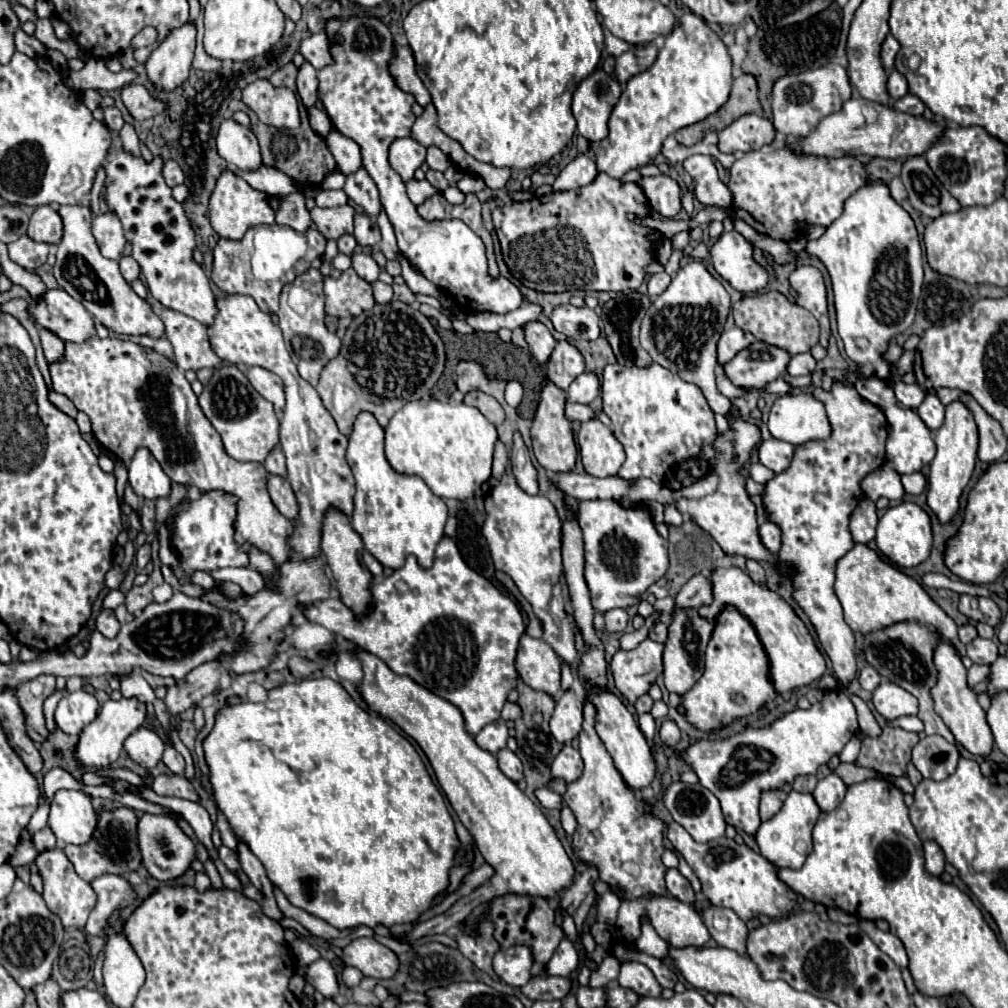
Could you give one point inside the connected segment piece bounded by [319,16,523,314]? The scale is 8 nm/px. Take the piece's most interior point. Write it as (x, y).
(359, 95)

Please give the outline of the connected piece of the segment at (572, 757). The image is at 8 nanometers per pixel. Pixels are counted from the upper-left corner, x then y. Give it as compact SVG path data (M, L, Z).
M569 744L563 746L559 756L551 764L553 778L559 778L565 784L571 784L581 776L581 772L583 772L583 760L579 756L579 750L571 748Z

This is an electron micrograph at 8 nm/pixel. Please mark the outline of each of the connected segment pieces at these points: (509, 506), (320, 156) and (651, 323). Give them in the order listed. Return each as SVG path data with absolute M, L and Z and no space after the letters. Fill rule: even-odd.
M505 474L487 498L485 498L487 520L483 524L483 536L489 544L491 558L497 570L503 570L513 578L519 592L529 600L533 612L543 624L543 640L557 652L557 656L575 664L579 652L575 650L573 630L575 622L565 606L563 598L563 562L561 562L561 520L555 506L545 496L525 494L513 474Z
M301 104L301 126L299 128L287 130L287 128L273 128L273 126L265 126L265 124L255 124L253 126L253 122L251 122L251 130L255 132L255 136L259 140L261 154L263 154L263 164L285 172L297 184L301 184L303 190L319 186L323 182L325 174L329 176L335 170L335 160L329 154L325 138L321 138L317 132L311 130L309 120L307 120L307 110L305 110L303 104Z
M701 262L685 264L671 280L669 288L657 296L641 322L641 346L649 352L655 364L677 374L681 380L691 382L703 390L713 412L727 414L731 400L717 392L717 340L727 322L731 300L723 284L709 274Z

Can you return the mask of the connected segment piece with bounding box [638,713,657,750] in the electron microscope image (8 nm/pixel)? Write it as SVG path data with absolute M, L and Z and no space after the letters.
M645 713L639 715L638 718L638 726L641 728L641 732L645 734L645 738L647 738L647 742L651 744L651 749L654 749L654 737L657 733L656 723L654 718L650 713Z

